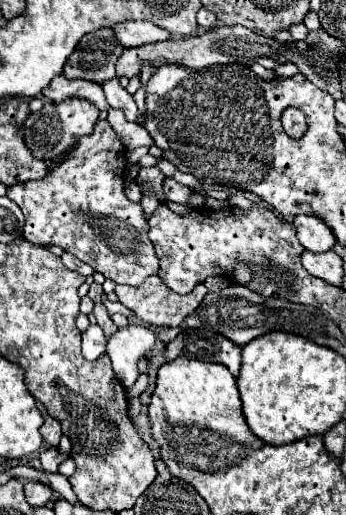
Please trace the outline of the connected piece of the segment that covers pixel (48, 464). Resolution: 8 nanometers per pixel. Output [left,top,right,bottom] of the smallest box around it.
[41,447,67,473]

